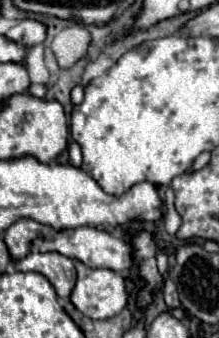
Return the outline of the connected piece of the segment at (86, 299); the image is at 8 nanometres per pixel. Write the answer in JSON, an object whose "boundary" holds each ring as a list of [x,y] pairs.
{"boundary":[[[73,261],[77,269],[77,285],[71,303],[91,319],[115,317],[127,305],[125,277],[111,269],[91,269],[81,261]]]}

